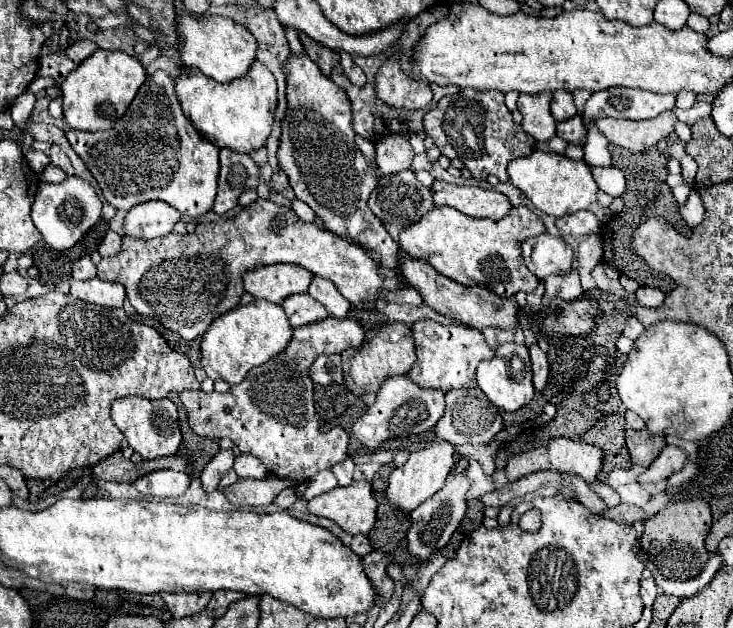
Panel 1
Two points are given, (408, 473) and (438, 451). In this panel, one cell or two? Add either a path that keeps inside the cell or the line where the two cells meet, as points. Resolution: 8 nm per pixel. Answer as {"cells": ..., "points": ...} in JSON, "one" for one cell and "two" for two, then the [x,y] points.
{"cells":"one","points":[[422,465]]}

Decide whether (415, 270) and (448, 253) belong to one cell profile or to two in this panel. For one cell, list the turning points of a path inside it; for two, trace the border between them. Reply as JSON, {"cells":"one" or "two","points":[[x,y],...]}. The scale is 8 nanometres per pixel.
{"cells":"two","points":[[401,251],[406,252],[407,256],[413,258],[413,260],[427,262],[439,274],[452,278],[455,282],[463,284],[463,286],[471,286]]}

